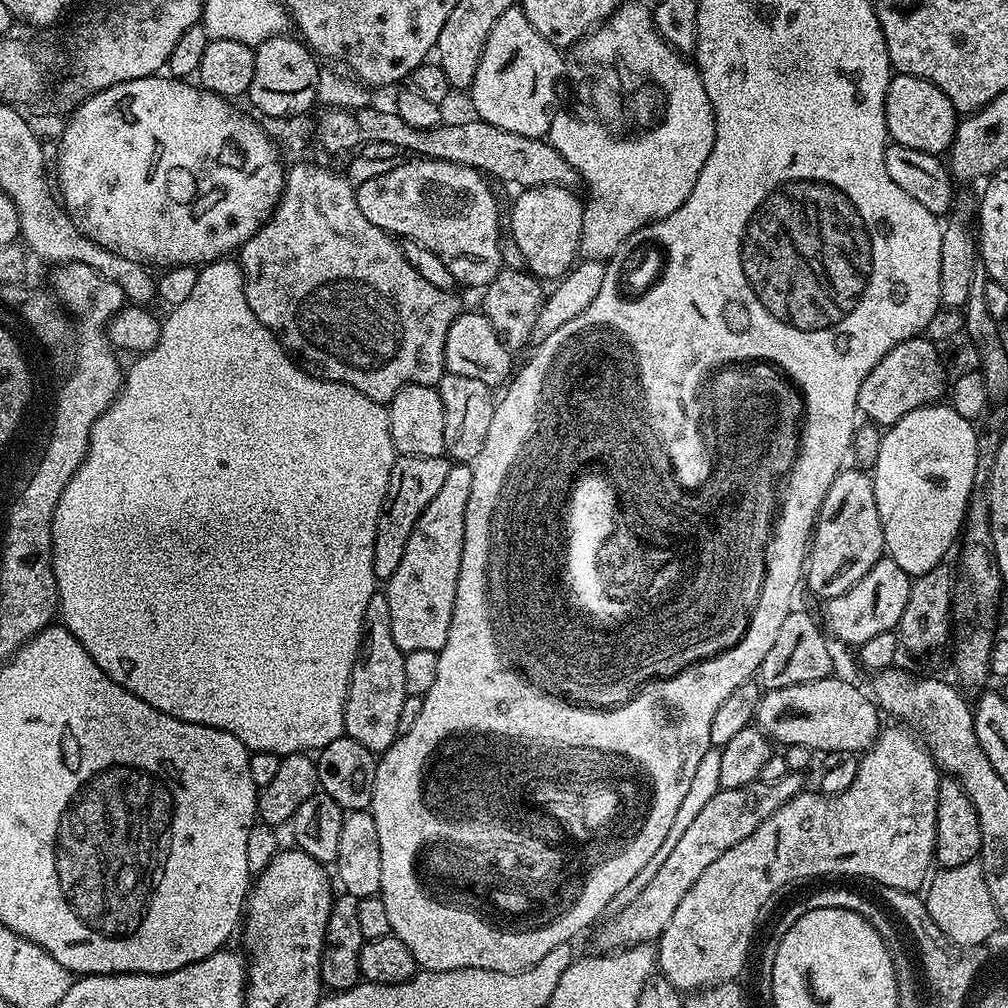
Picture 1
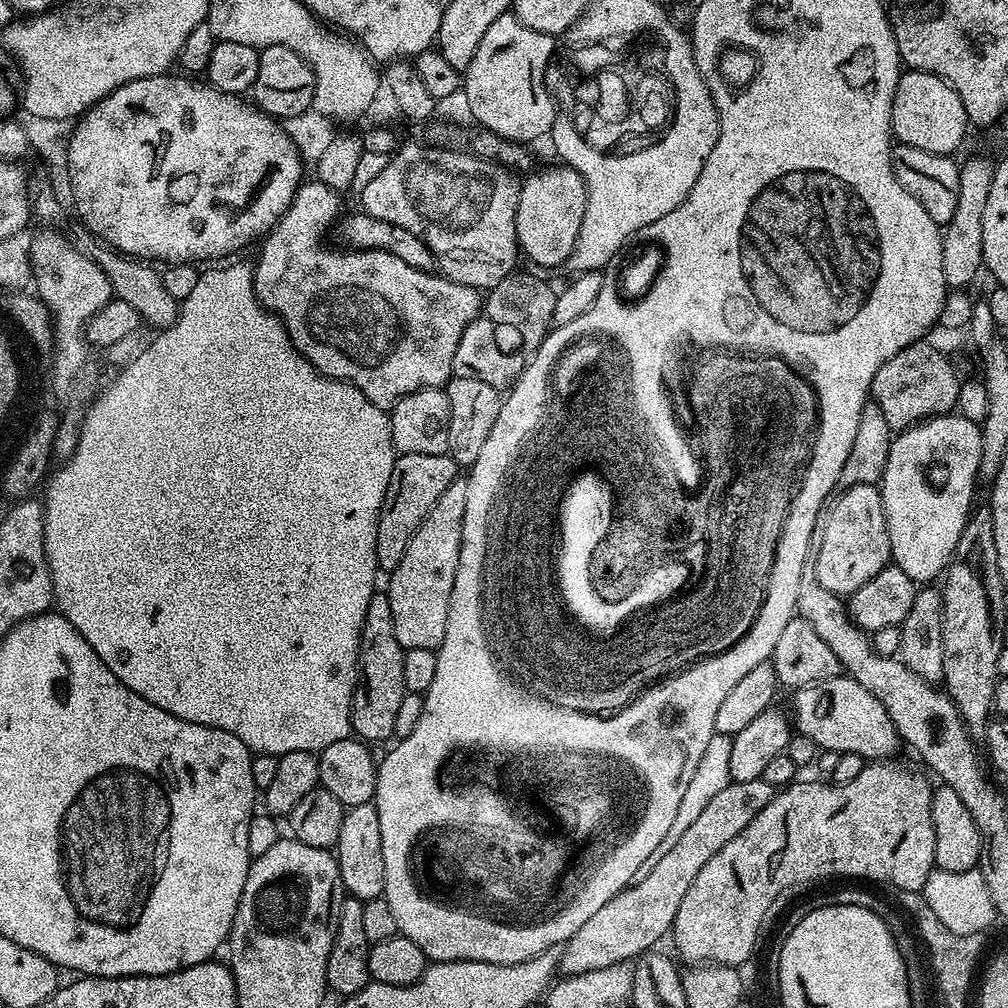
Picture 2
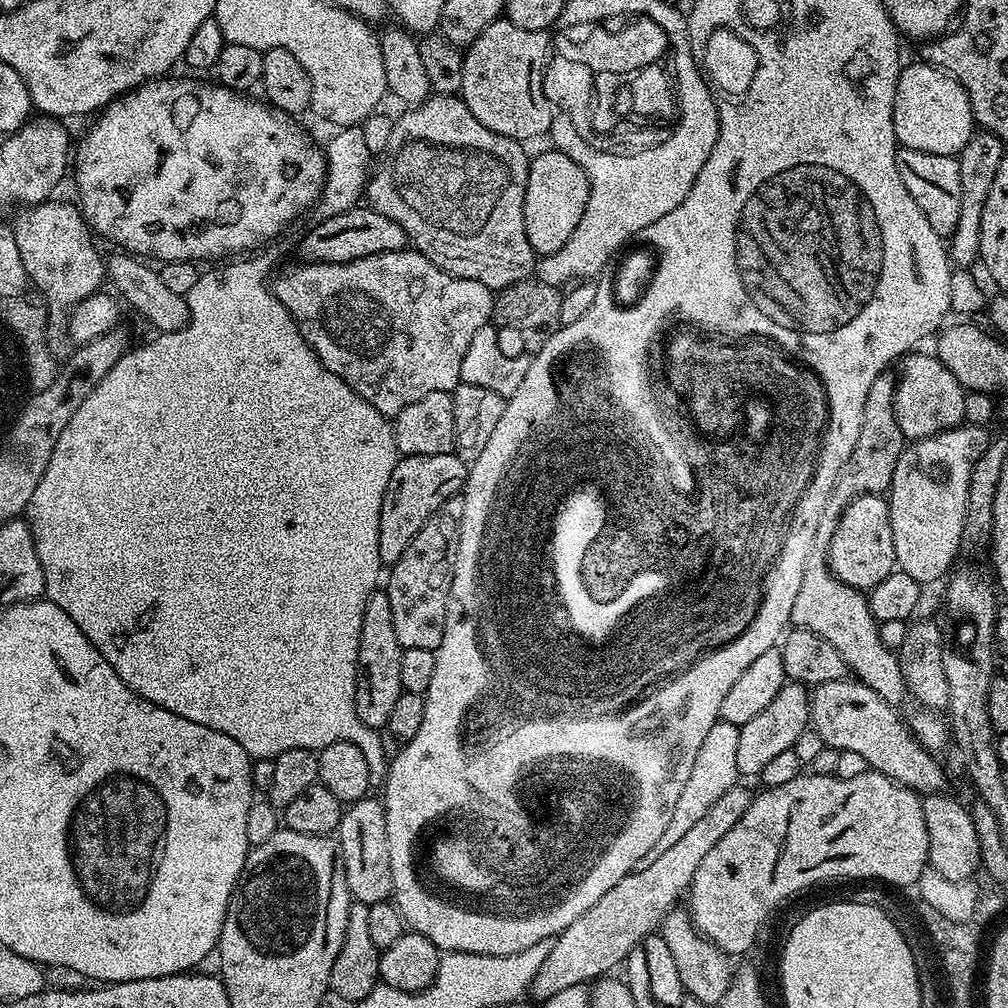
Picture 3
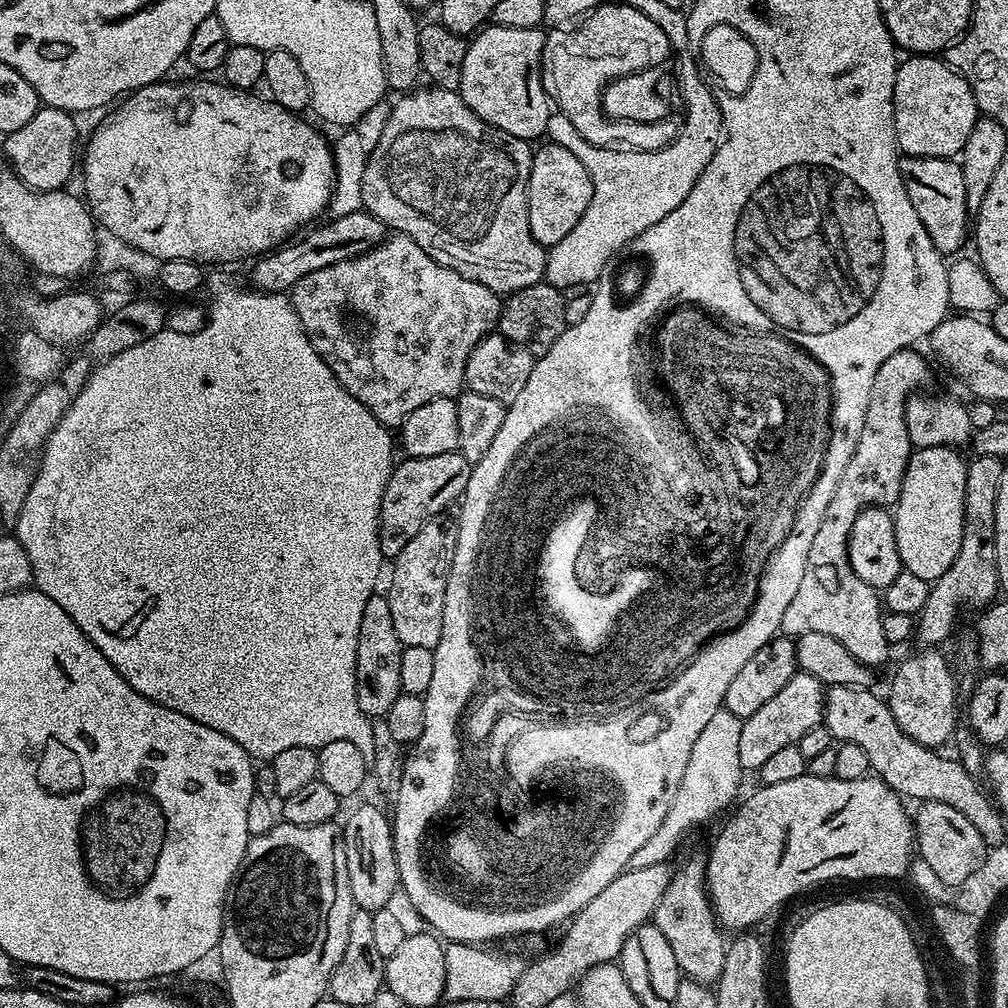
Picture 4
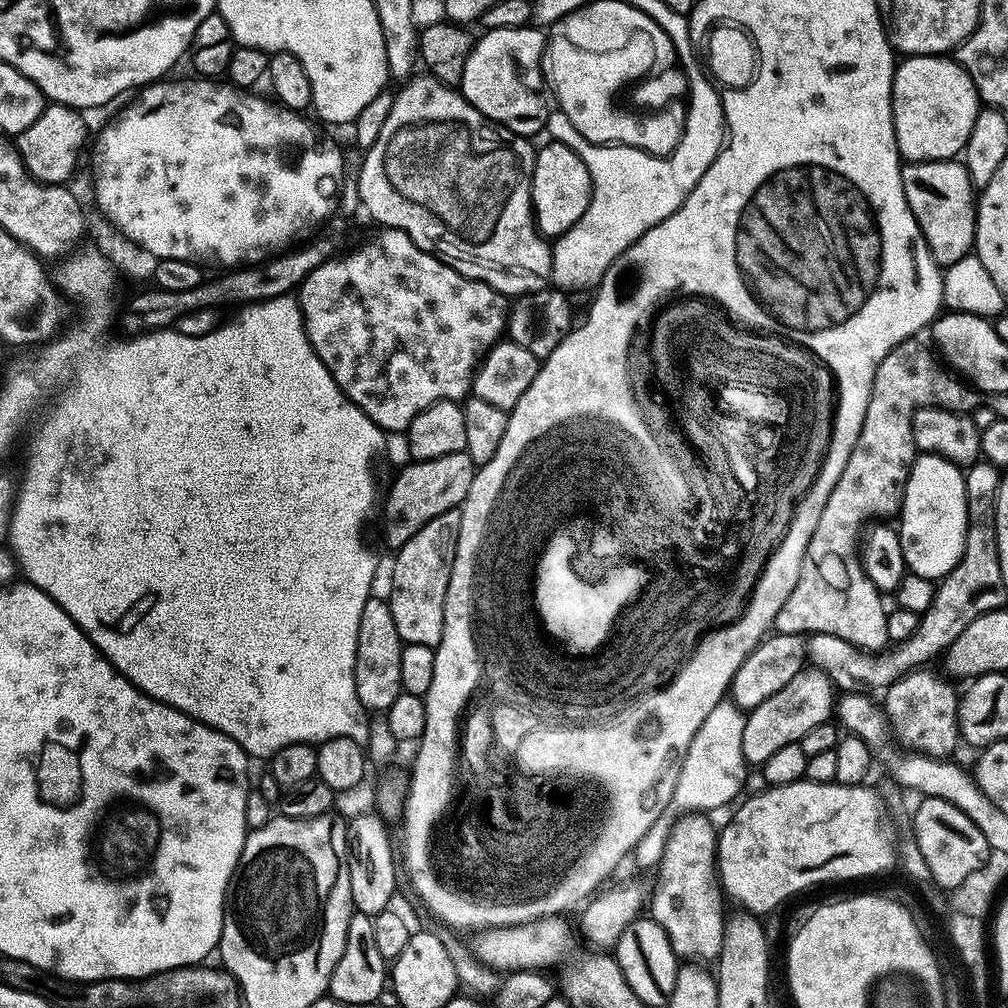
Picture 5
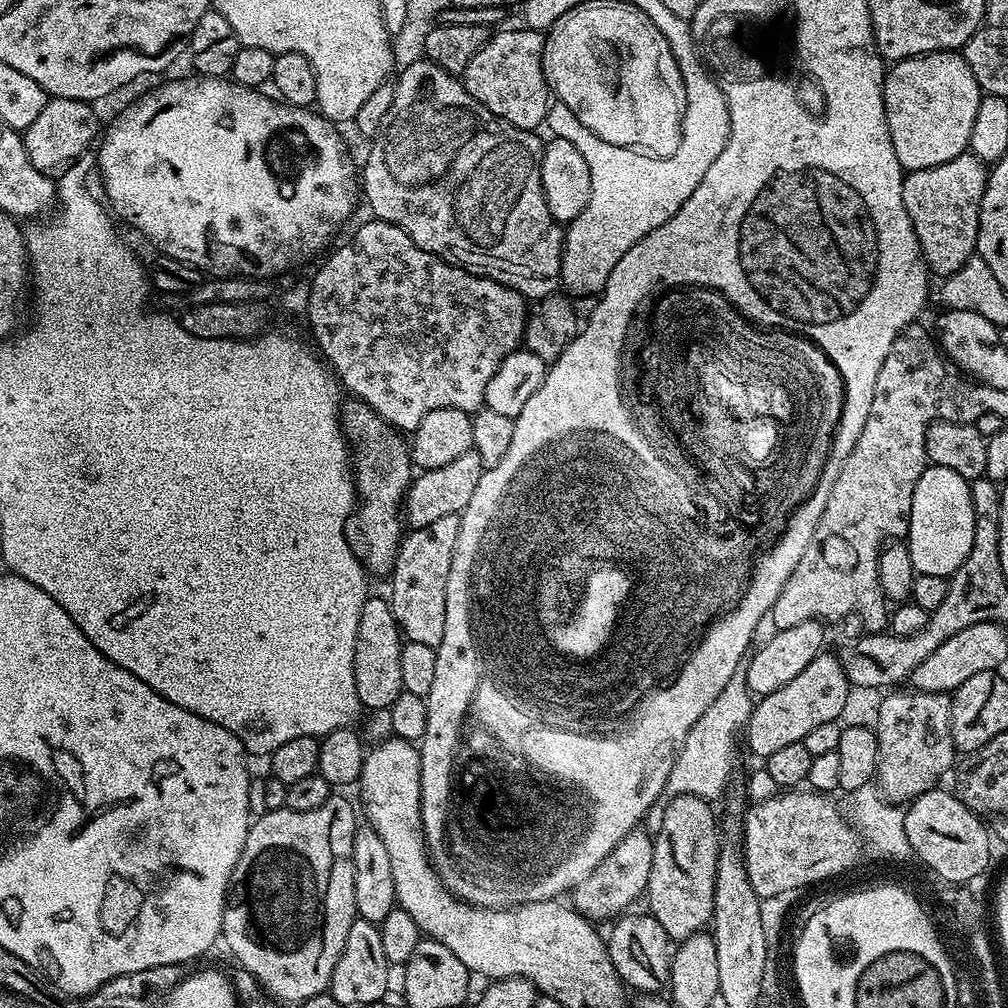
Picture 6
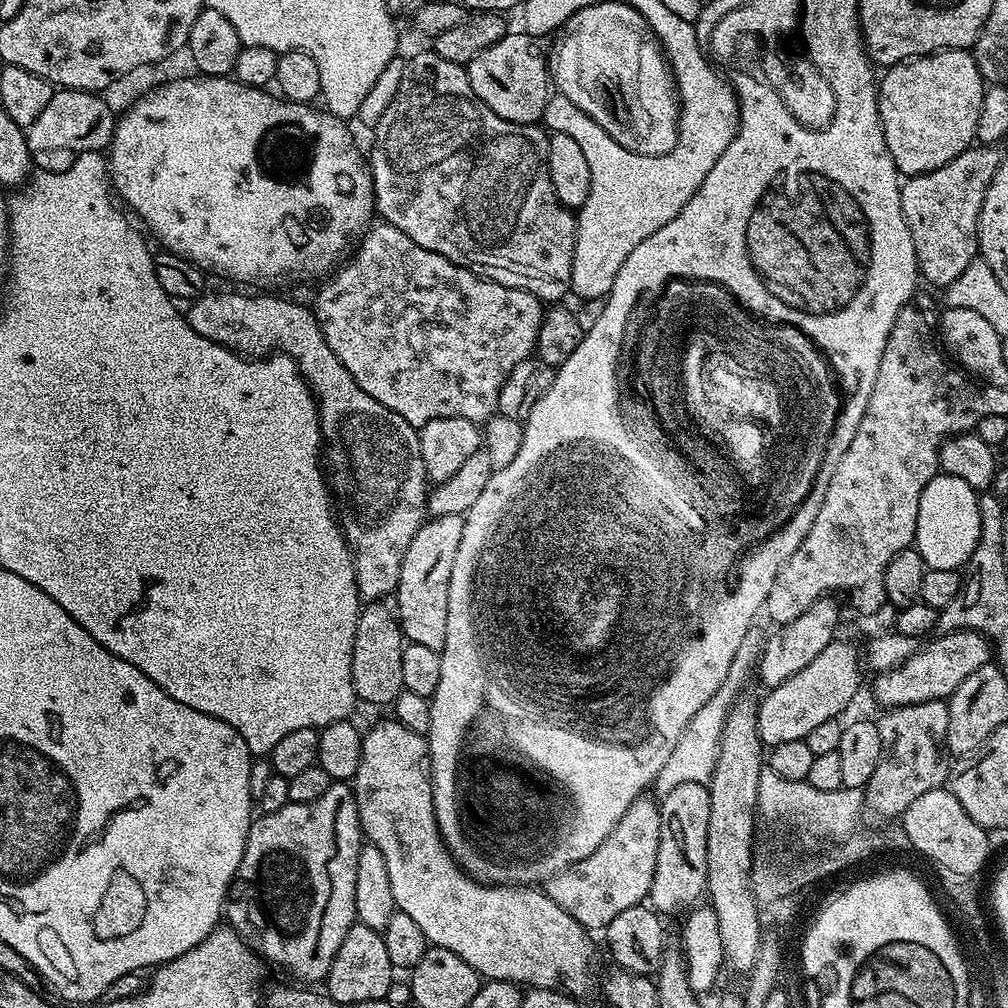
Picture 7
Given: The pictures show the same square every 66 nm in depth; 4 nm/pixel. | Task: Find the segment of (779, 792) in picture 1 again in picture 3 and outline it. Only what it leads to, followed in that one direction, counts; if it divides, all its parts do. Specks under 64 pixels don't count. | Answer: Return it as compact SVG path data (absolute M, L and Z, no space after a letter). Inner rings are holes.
M742 786L730 788L662 858L656 859L646 869L636 869L622 878L618 886L606 890L606 894L602 894L602 898L598 898L598 902L594 902L594 906L582 914L582 918L566 926L566 930L552 940L552 949L550 954L546 954L546 962L542 962L532 979L530 996L537 1002L543 1002L554 998L554 994L562 990L570 990L570 986L595 982L616 970L612 968L619 964L621 967L627 961L630 950L653 935L667 912L677 907L692 887L694 870L698 870L702 858L706 858L707 852L734 827L734 822L746 814L752 805L752 798L753 793L747 792Z

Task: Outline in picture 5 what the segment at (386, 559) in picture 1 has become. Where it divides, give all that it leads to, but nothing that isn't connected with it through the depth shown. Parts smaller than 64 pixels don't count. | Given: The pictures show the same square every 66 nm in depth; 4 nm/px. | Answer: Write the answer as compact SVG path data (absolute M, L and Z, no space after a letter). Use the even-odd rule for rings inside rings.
M467 451L446 454L442 458L408 462L396 476L388 497L384 500L384 540L399 550L406 541L430 518L451 508L460 508L470 490L470 482L476 476L477 465L472 463Z

